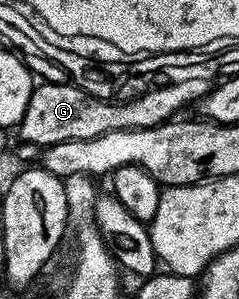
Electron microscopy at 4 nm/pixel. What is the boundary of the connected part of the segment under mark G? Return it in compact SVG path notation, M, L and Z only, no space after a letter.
M184 78L184 82L162 82L162 85L151 86L145 92L133 96L131 100L115 102L101 100L88 94L85 87L77 84L51 84L42 82L34 89L28 102L28 110L24 110L24 118L20 125L21 139L41 146L96 138L100 134L108 134L116 130L140 130L164 124L175 119L181 108L197 105L204 99L212 87L211 81L204 78Z

